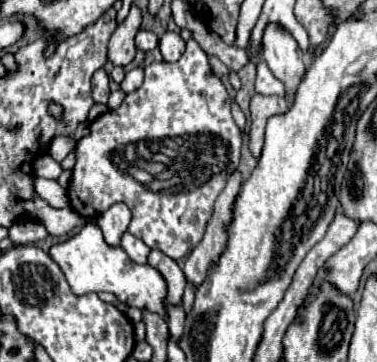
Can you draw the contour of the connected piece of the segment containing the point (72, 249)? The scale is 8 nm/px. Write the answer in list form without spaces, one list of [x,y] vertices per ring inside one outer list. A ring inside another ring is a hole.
[[[87,222],[81,232],[65,242],[51,246],[49,256],[61,266],[73,294],[77,296],[89,292],[111,292],[125,306],[155,308],[155,312],[163,312],[163,296],[167,294],[163,276],[159,276],[159,272],[155,272],[155,268],[151,268],[149,264],[135,264],[123,248],[107,246],[97,224]]]

